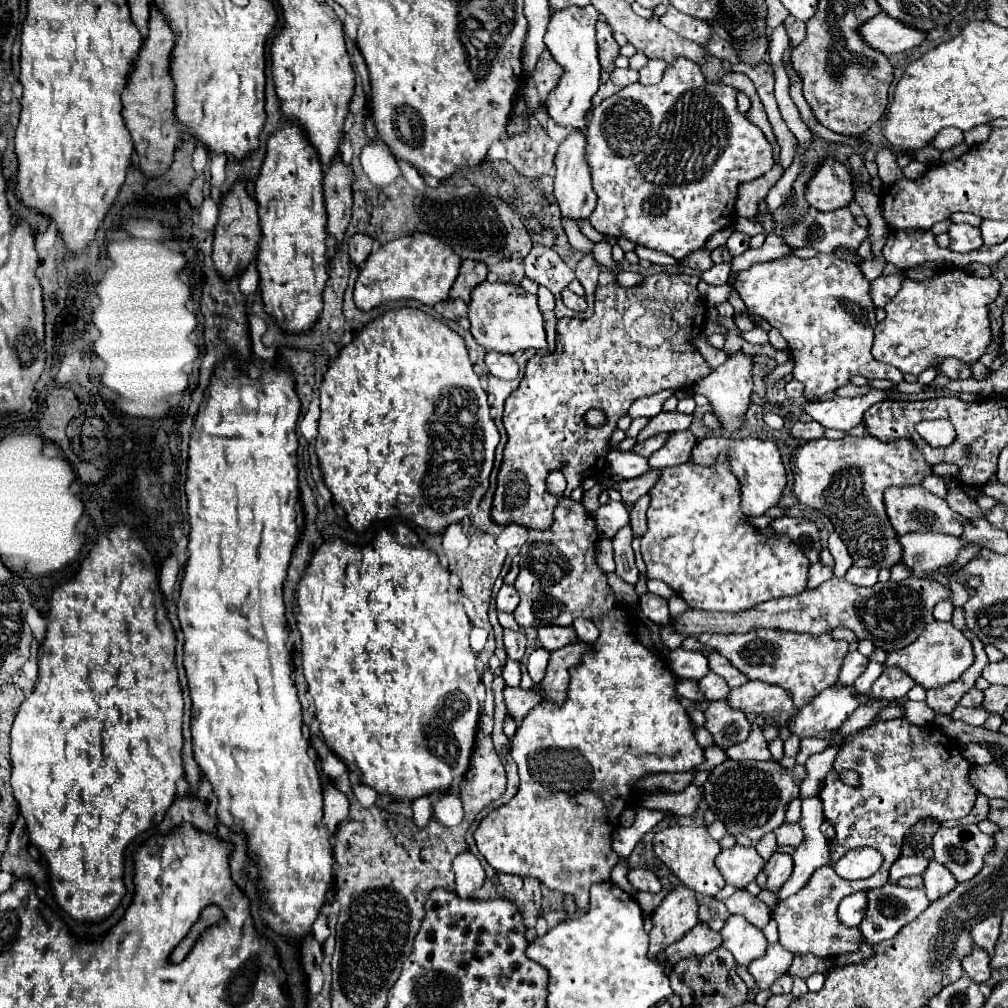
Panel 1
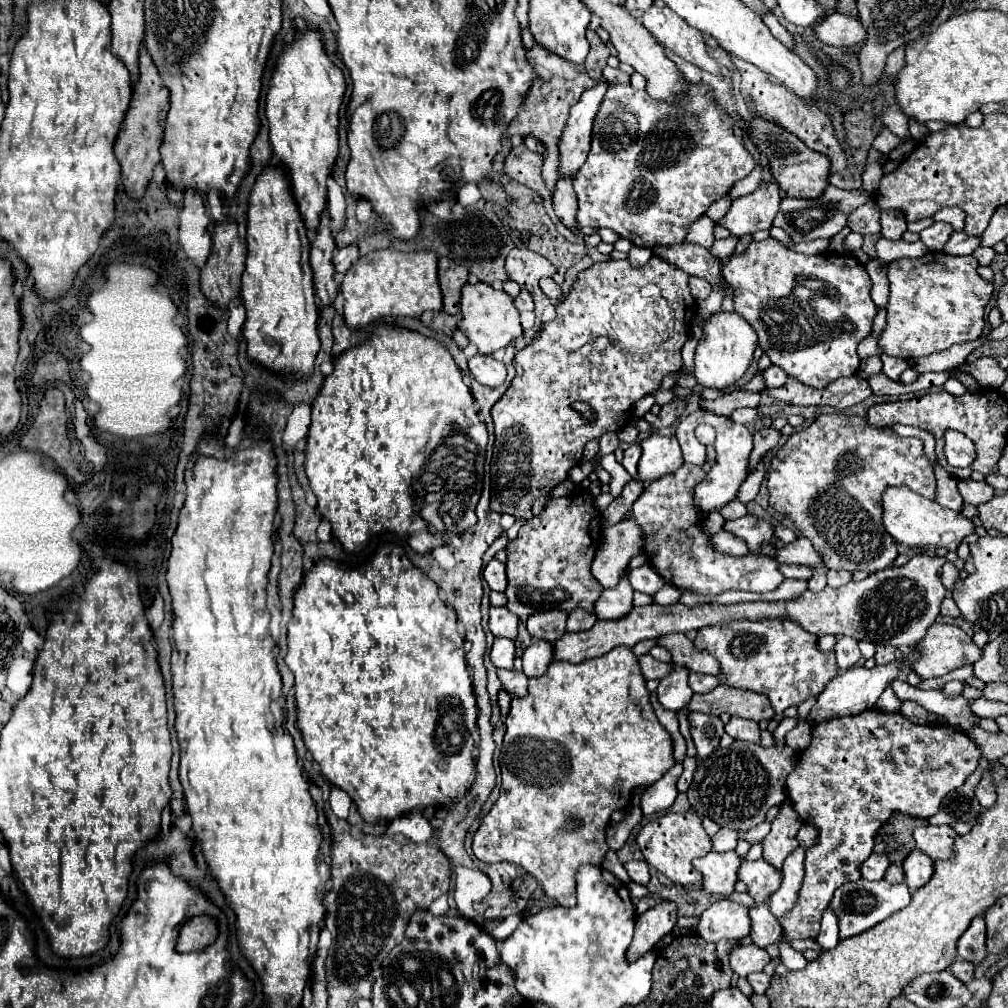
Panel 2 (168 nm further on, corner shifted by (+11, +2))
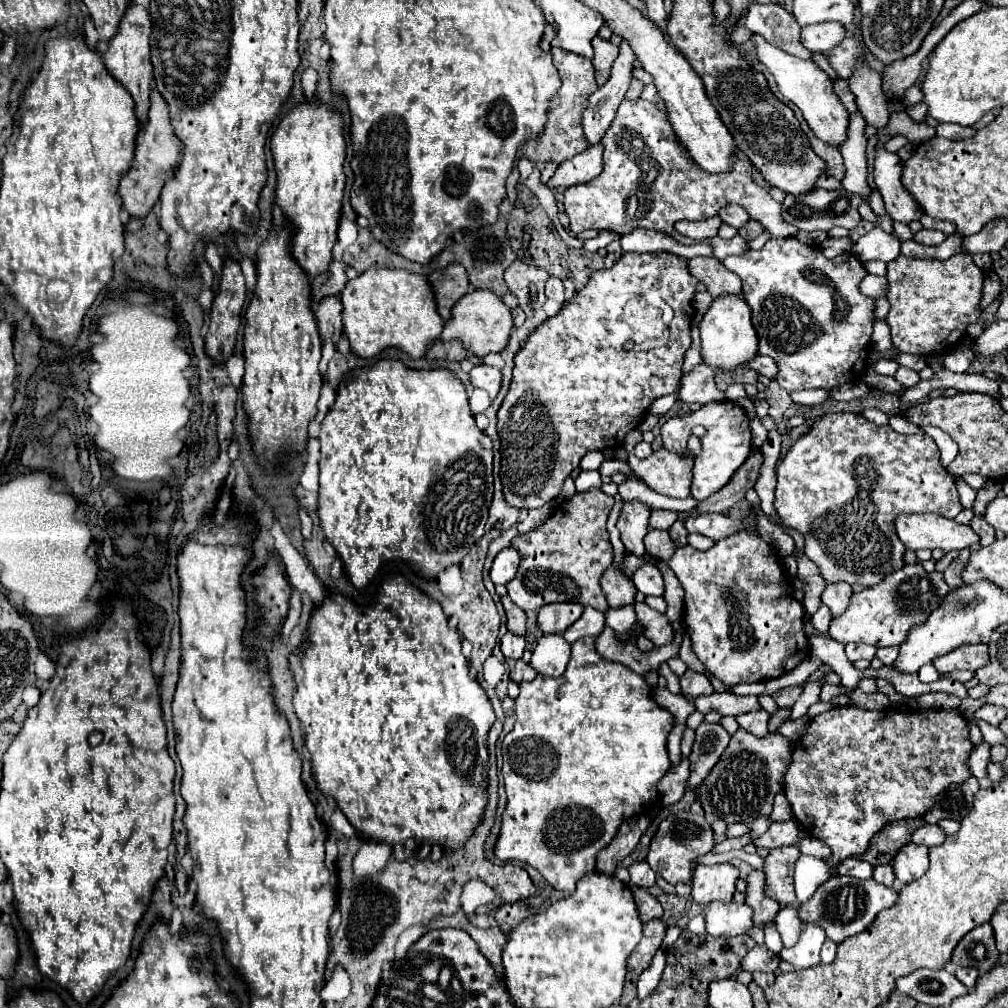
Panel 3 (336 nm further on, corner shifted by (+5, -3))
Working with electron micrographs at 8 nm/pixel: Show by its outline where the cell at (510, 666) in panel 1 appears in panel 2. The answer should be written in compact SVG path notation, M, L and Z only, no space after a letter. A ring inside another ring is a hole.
M495 637L495 643L491 647L491 659L495 667L513 669L513 657L515 657L515 643L505 637Z

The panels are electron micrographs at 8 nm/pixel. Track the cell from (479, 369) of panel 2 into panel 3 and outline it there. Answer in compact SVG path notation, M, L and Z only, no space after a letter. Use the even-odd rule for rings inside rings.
M479 364L479 366L473 366L469 376L471 376L471 384L475 388L487 390L491 400L497 396L499 388L501 388L501 370L499 368L493 368L493 366L487 366L487 364Z

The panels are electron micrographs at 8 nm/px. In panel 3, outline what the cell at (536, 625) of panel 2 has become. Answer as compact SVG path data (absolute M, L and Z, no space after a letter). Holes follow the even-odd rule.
M553 604L539 610L537 628L543 634L563 634L579 616L583 614L581 606L569 604Z

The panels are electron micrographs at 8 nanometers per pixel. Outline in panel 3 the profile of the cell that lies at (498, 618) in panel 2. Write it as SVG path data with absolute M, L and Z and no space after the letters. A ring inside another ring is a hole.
M503 596L501 604L503 604L505 614L507 614L507 630L523 636L525 634L525 612L519 606L513 606L509 596Z

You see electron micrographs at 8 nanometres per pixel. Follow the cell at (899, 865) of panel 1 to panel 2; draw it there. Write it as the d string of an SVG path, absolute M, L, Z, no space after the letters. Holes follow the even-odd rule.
M871 855L871 857L867 857L867 861L863 861L863 865L859 867L859 873L861 873L863 879L877 881L877 879L883 879L883 873L887 871L887 867L889 867L887 857Z

